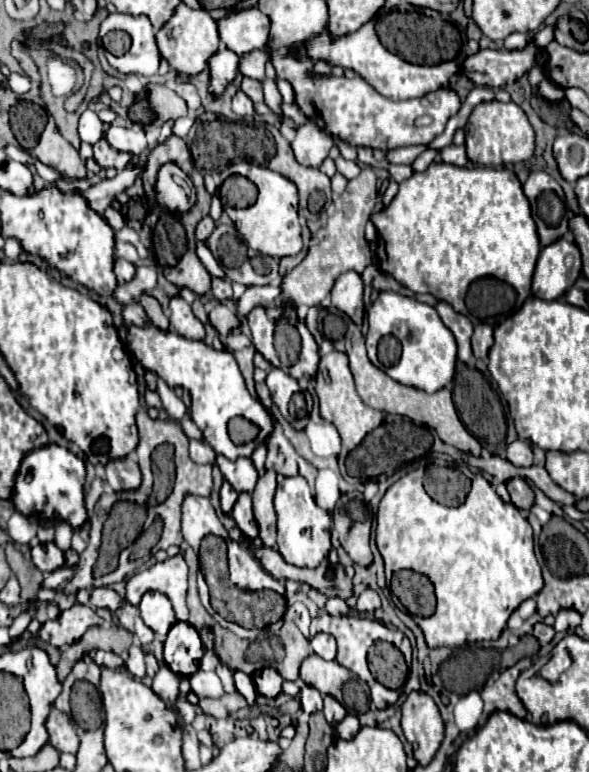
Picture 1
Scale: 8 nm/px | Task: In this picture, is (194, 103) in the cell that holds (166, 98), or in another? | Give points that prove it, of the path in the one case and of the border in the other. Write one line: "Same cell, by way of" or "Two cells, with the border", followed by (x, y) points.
Two cells, with the border (173, 87), (174, 91), (185, 100), (190, 114)

